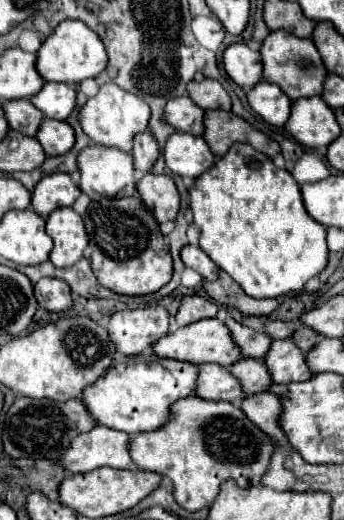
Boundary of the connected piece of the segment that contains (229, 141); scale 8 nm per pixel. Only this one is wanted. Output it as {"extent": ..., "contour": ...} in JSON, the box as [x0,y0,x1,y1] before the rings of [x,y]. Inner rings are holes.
{"extent":[204,111,280,157],"contour":[[[206,111],[204,113],[204,141],[216,157],[222,157],[234,143],[250,143],[256,151],[274,157],[280,147],[262,131],[252,129],[242,117],[232,111]]]}

